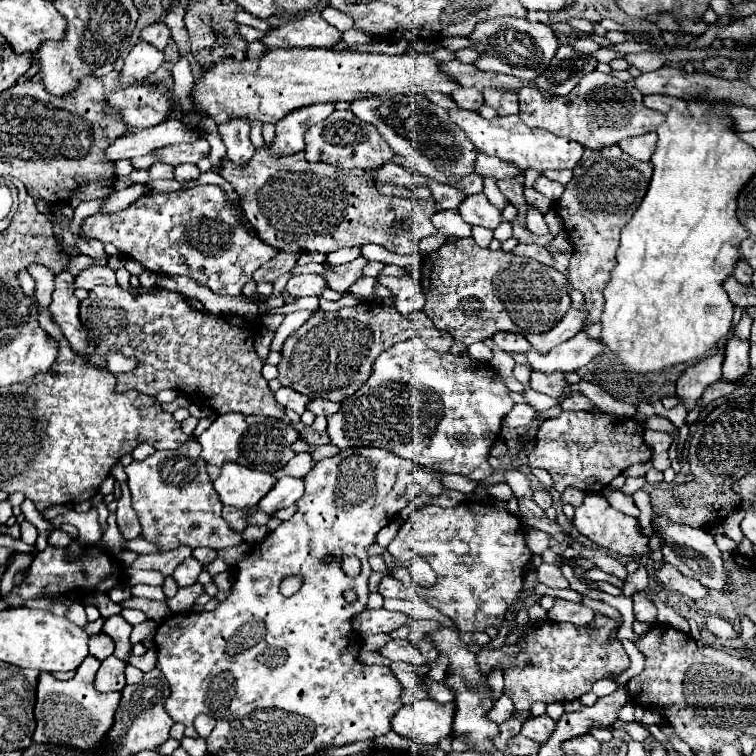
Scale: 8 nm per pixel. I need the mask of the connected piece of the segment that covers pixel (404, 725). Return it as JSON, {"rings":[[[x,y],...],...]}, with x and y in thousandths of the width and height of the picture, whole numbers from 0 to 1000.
{"rings":[[[558,925],[545,933],[532,933],[519,948],[519,967],[537,978],[577,985],[598,970],[598,930],[585,933],[571,925]]]}

